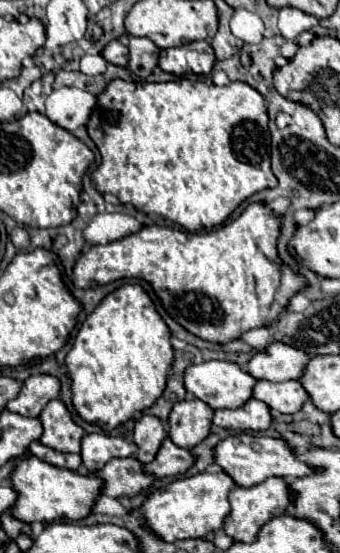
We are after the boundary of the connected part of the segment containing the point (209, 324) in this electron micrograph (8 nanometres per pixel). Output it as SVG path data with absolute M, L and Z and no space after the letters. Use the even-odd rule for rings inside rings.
M249 204L235 220L205 234L193 234L155 224L143 226L139 232L129 234L121 240L103 246L91 246L77 258L71 280L75 288L103 286L113 280L125 278L145 280L151 284L153 292L161 300L161 306L179 326L183 326L197 338L223 344L233 338L239 338L251 328L265 326L269 320L277 320L279 314L285 310L289 298L305 286L305 280L291 268L283 266L277 258L279 226L279 216L275 216L273 210L265 204Z

